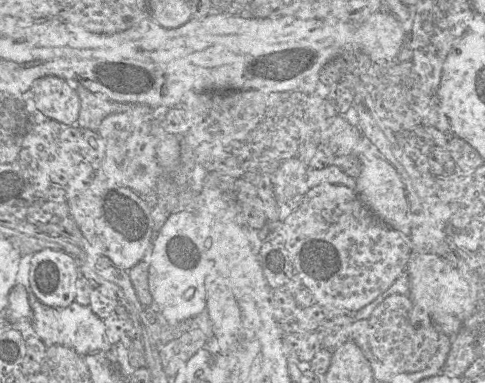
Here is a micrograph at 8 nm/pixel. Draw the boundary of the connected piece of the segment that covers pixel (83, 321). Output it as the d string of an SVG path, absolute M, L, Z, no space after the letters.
M22 255L20 257L20 262L19 262L19 268L18 268L18 272L17 272L17 276L16 276L16 284L20 284L20 285L23 285L26 290L27 290L27 293L28 293L28 299L29 299L29 304L31 306L31 310L32 310L32 316L30 318L31 320L31 323L32 323L32 326L33 326L33 329L34 329L34 332L35 334L39 337L39 339L41 339L43 341L43 343L49 347L49 346L52 346L52 345L64 345L64 346L67 346L71 349L73 349L78 355L80 355L81 357L83 357L84 355L88 355L88 354L91 354L91 353L97 353L97 352L101 352L101 351L104 351L108 348L110 348L110 345L115 345L115 344L109 344L109 342L107 341L106 339L106 335L105 335L105 324L104 324L104 321L103 319L99 318L93 311L92 309L89 307L89 306L83 306L83 305L80 305L76 302L73 302L72 304L70 304L68 307L66 308L62 308L62 309L56 309L56 308L52 308L52 307L48 307L46 305L44 305L43 303L41 303L35 296L34 294L32 293L30 287L29 287L29 272L30 272L30 266L31 266L31 259L32 259L32 255Z

